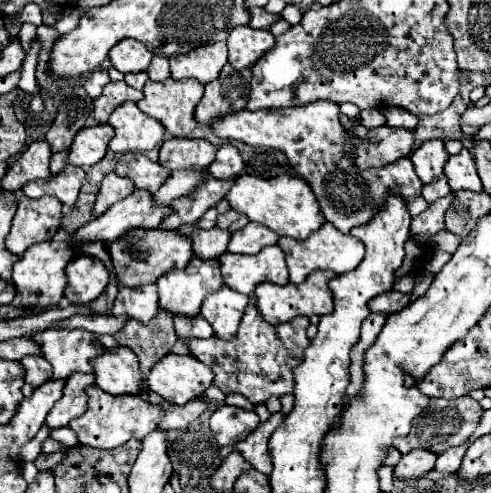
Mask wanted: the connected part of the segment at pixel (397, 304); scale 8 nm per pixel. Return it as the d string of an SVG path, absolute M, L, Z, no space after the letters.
M389 292L389 294L379 294L373 300L369 300L369 310L373 314L397 314L401 312L405 306L409 304L409 294L397 294L397 292Z

